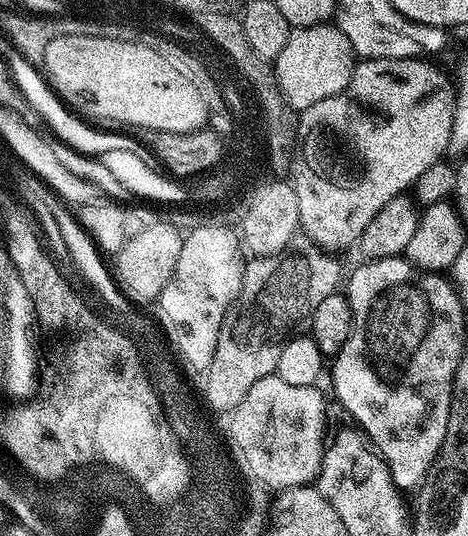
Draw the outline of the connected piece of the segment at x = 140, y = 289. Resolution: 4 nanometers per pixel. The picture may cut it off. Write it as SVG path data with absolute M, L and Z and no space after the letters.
M159 220L151 229L126 238L123 246L113 255L112 275L123 296L138 308L157 303L164 292L168 280L172 280L172 272L176 272L176 260L180 260L183 231L178 231L172 223Z

